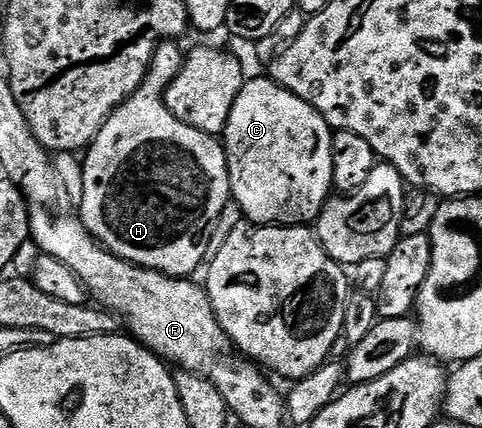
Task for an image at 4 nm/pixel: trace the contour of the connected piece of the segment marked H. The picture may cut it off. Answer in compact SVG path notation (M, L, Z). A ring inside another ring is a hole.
M166 40L157 50L157 54L151 63L151 69L141 82L141 86L131 95L124 104L112 112L109 119L101 126L97 138L91 143L90 148L86 149L83 160L83 197L79 200L78 215L81 217L83 225L87 231L99 241L103 247L107 248L114 256L120 256L123 260L128 260L130 264L137 264L140 268L152 268L154 272L164 272L166 276L177 276L180 278L190 277L191 272L195 272L204 267L213 245L211 236L215 233L215 226L223 219L228 211L227 203L232 203L231 179L229 178L229 166L227 165L227 149L216 137L205 134L193 126L185 126L181 118L173 118L173 114L167 109L167 103L163 100L163 93L171 85L171 79L179 72L179 67L183 65L185 56L181 51L180 45L173 40Z

